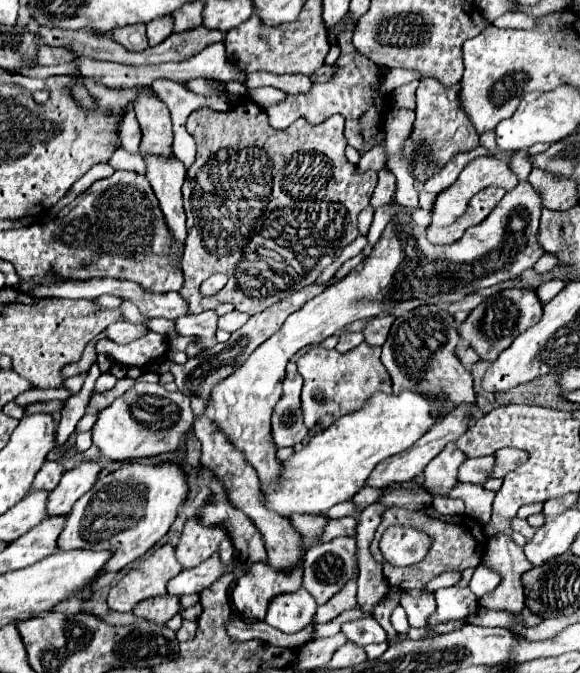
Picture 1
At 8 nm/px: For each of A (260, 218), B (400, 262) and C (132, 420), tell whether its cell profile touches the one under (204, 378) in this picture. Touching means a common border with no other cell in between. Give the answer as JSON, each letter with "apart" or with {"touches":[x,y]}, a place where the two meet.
{"A":{"touches":[281,299]},"B":{"touches":[263,342]},"C":{"touches":[184,393]}}

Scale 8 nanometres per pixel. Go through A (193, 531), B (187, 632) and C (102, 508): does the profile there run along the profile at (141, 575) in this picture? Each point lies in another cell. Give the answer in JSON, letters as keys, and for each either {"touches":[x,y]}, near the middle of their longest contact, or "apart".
{"A":{"touches":[177,559]},"B":"apart","C":{"touches":[143,557]}}

